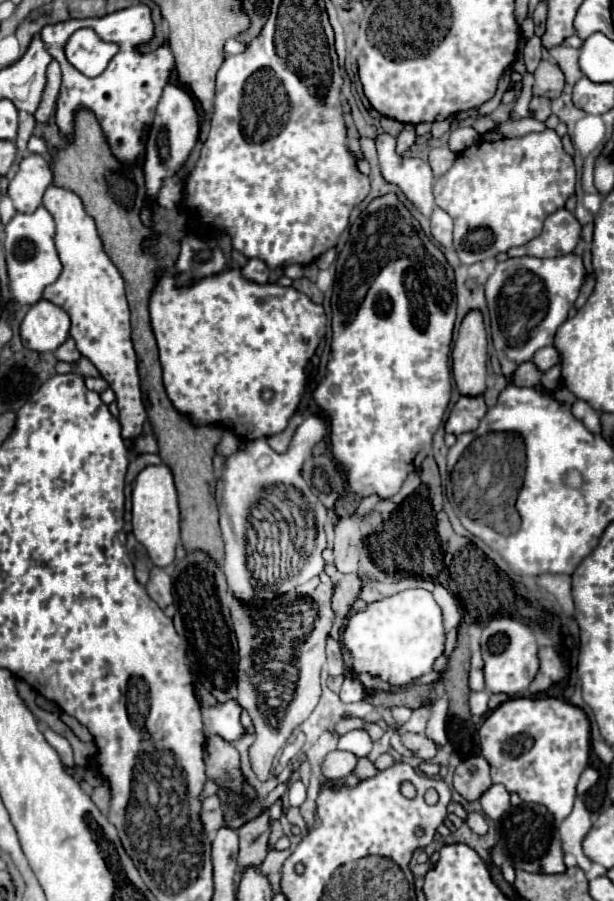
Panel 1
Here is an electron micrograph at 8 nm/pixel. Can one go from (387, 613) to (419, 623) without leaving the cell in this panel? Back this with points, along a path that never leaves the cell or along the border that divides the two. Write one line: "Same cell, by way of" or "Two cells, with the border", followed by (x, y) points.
Same cell, by way of (403, 625)

